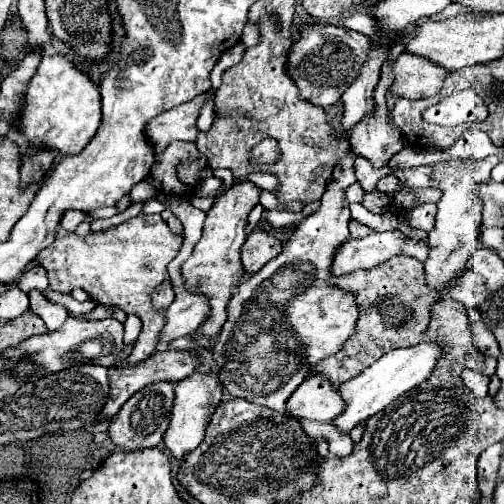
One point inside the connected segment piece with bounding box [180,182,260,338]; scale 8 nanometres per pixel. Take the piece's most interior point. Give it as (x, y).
(214, 269)

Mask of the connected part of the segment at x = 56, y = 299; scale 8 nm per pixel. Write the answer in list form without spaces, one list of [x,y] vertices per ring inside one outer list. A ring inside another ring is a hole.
[[[46,289],[43,293],[48,300],[57,304],[62,304],[68,311],[76,315],[88,313],[95,307],[92,300],[78,302],[69,294],[60,294],[59,292],[54,292],[50,289]]]

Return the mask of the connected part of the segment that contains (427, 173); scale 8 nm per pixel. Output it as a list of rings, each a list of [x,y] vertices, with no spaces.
[[[492,155],[481,160],[436,162],[430,166],[416,166],[416,168],[393,171],[402,186],[442,190],[440,208],[436,212],[436,224],[434,224],[434,230],[430,230],[428,234],[428,258],[424,262],[428,286],[436,288],[440,294],[444,294],[446,284],[452,282],[452,278],[456,278],[456,274],[462,272],[472,252],[480,246],[482,202],[478,198],[476,182],[486,182],[490,178],[490,170],[499,162],[499,158]]]

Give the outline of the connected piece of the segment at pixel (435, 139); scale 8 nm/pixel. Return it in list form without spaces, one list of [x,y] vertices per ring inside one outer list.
[[[406,98],[396,100],[396,106],[392,110],[392,122],[400,128],[410,146],[448,148],[460,138],[460,134],[464,134],[464,130],[470,128],[470,124],[462,124],[456,128],[428,124],[422,120],[422,100]]]

